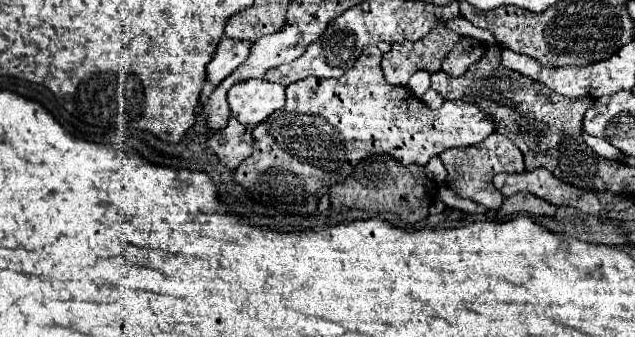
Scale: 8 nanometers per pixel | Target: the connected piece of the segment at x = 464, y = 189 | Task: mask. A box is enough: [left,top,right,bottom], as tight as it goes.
[440,133,524,205]

